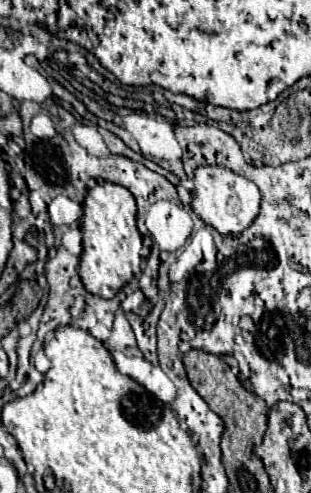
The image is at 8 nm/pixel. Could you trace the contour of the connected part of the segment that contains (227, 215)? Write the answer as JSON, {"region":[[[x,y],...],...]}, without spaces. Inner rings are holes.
{"region":[[[201,165],[195,169],[193,183],[195,187],[193,187],[193,197],[191,197],[191,209],[201,217],[203,223],[211,225],[221,235],[241,233],[257,217],[259,203],[261,203],[257,185],[233,173],[231,169],[223,165]]]}

